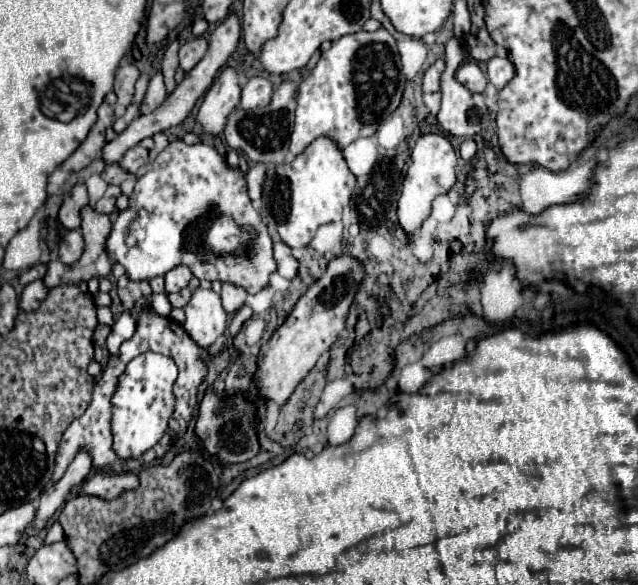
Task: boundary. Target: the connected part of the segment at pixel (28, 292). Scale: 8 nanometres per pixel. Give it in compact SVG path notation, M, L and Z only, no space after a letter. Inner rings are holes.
M35 280L35 282L31 282L31 284L27 284L27 286L23 288L21 298L19 298L19 308L21 308L21 310L27 310L27 312L37 310L45 296L47 296L47 288L43 286L41 280Z

